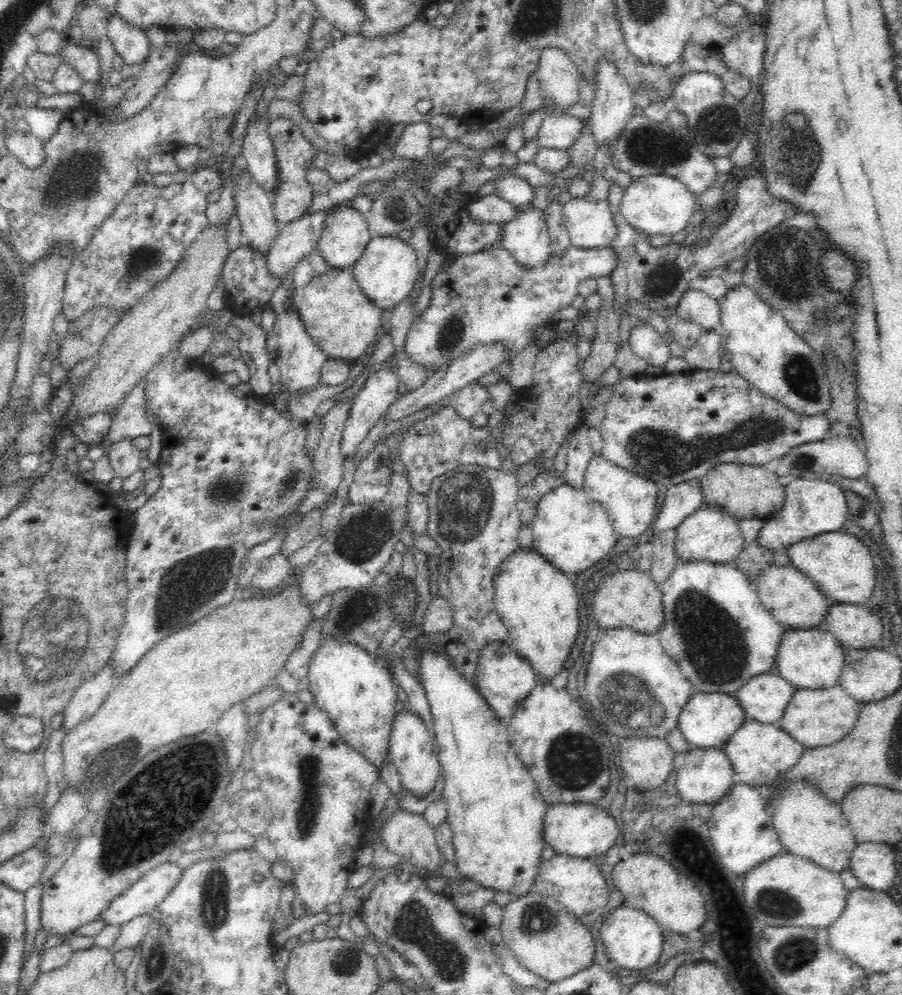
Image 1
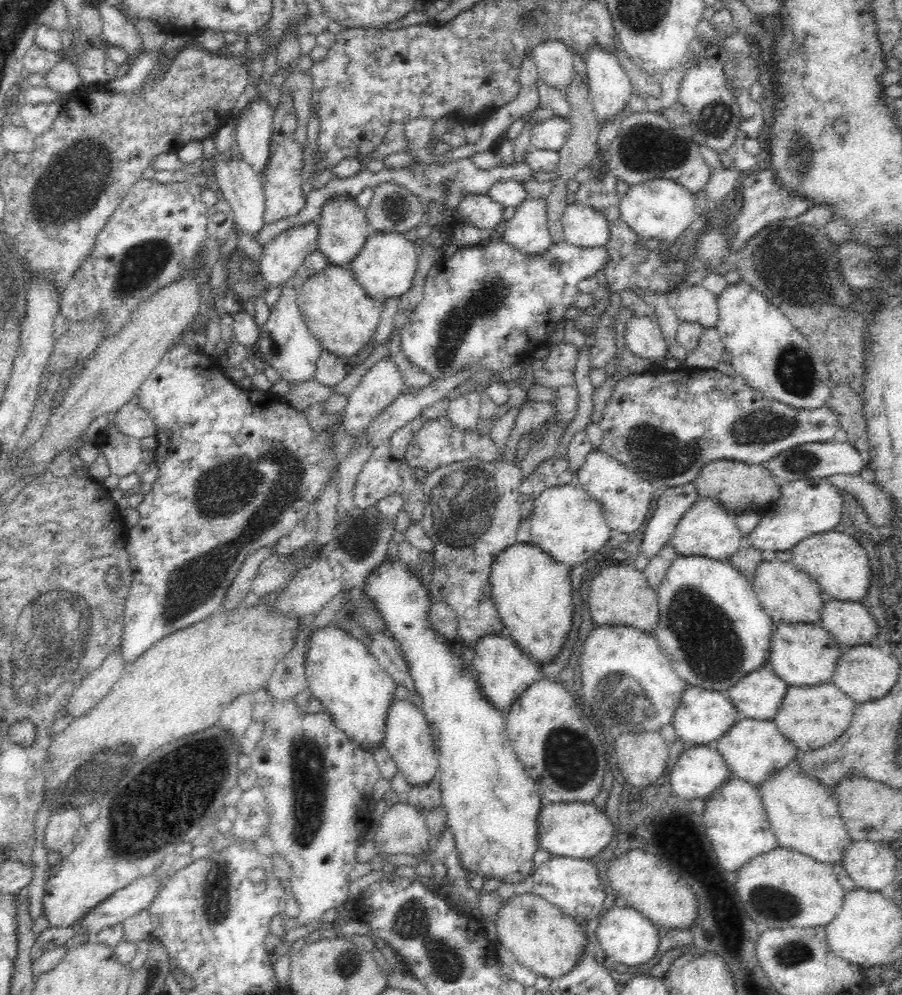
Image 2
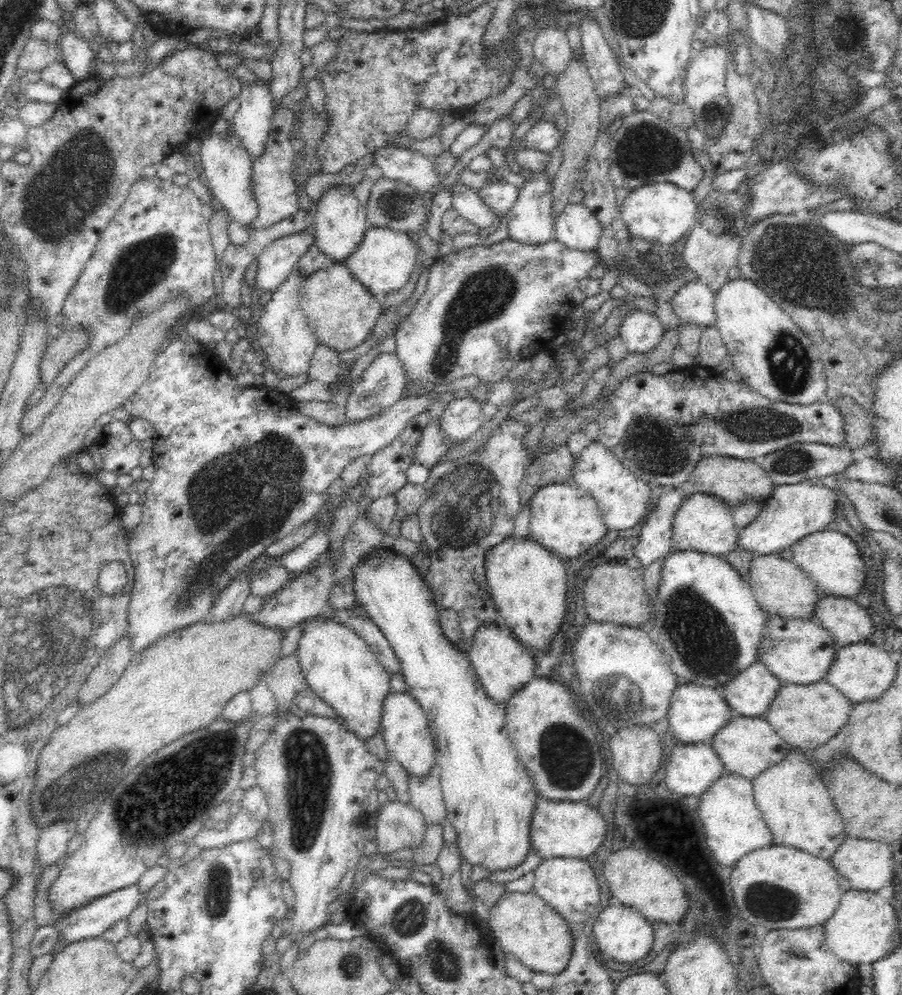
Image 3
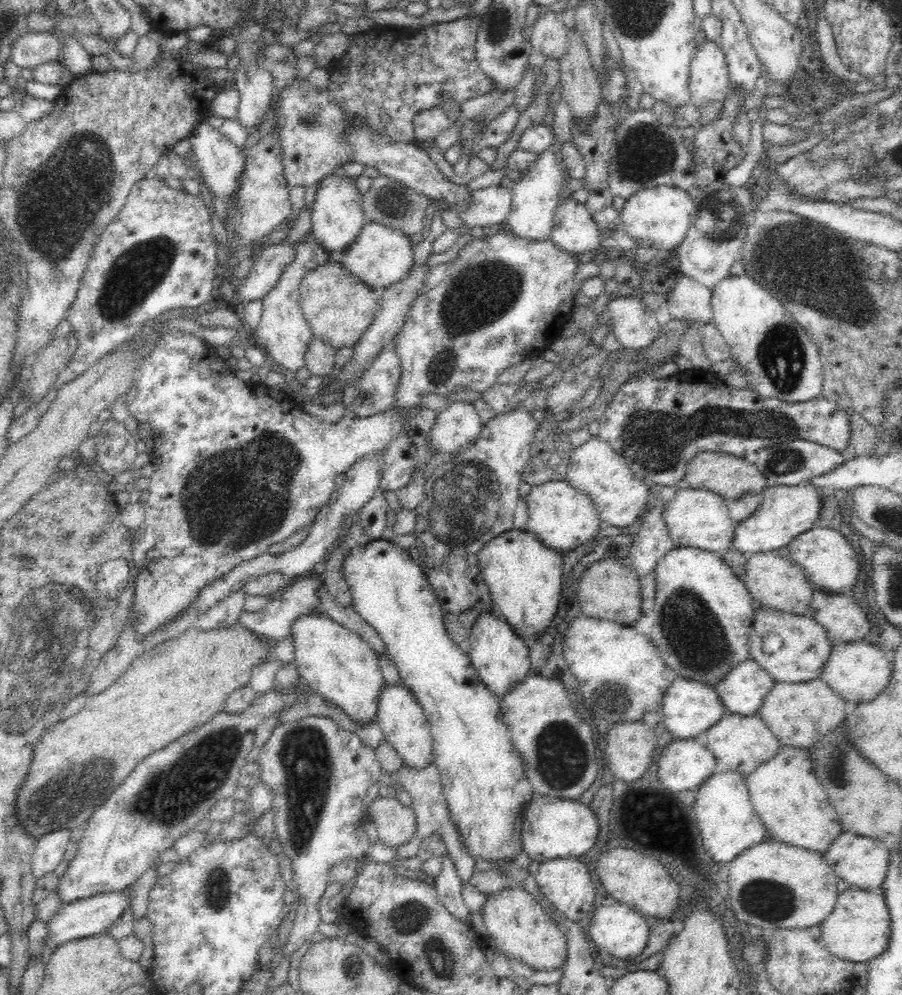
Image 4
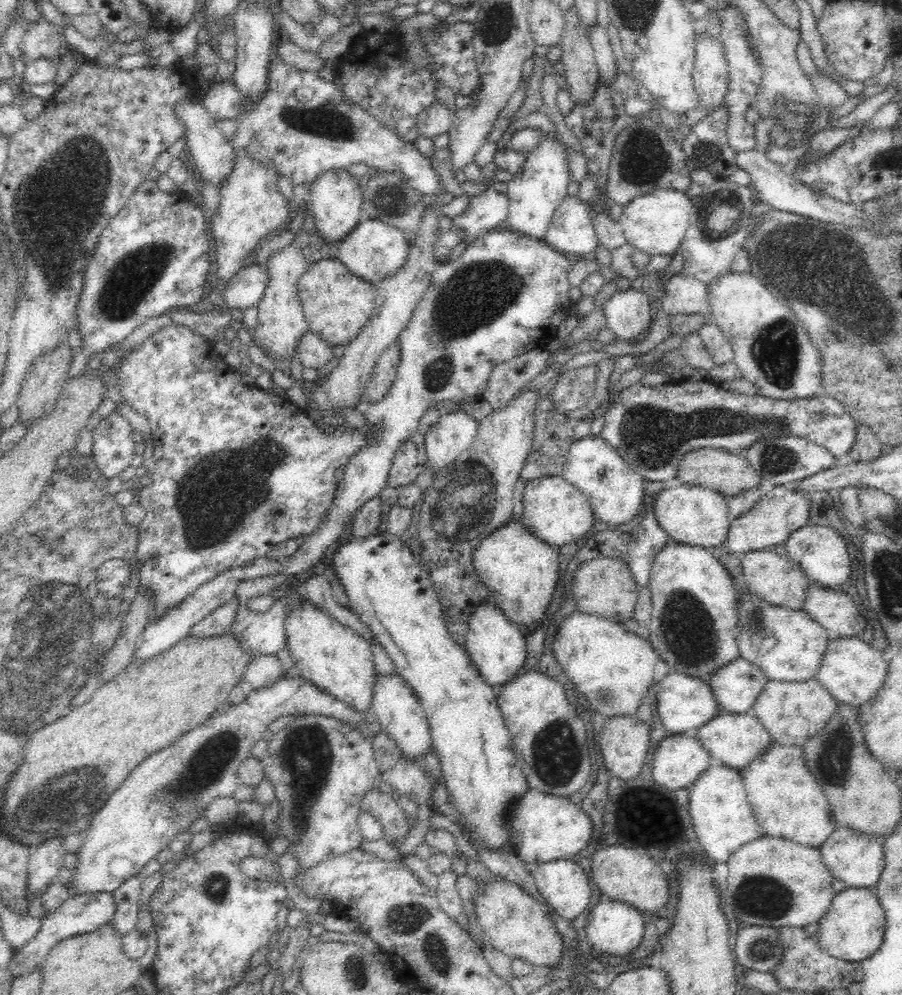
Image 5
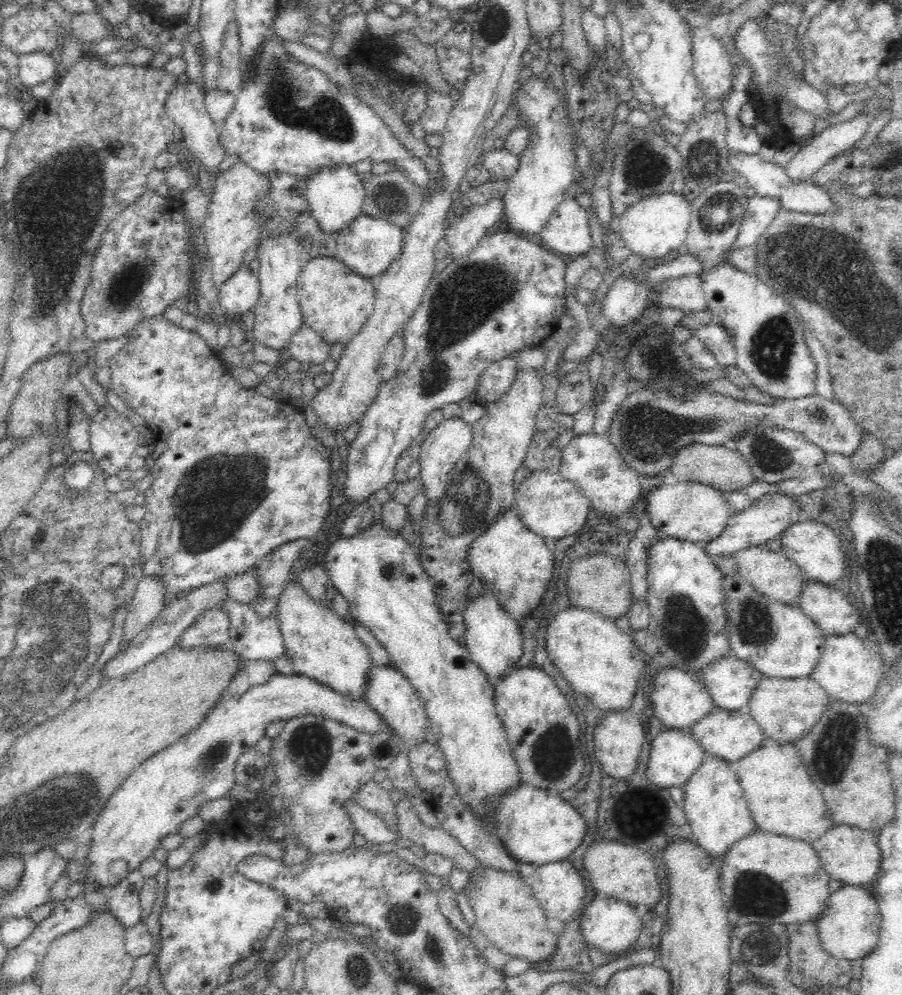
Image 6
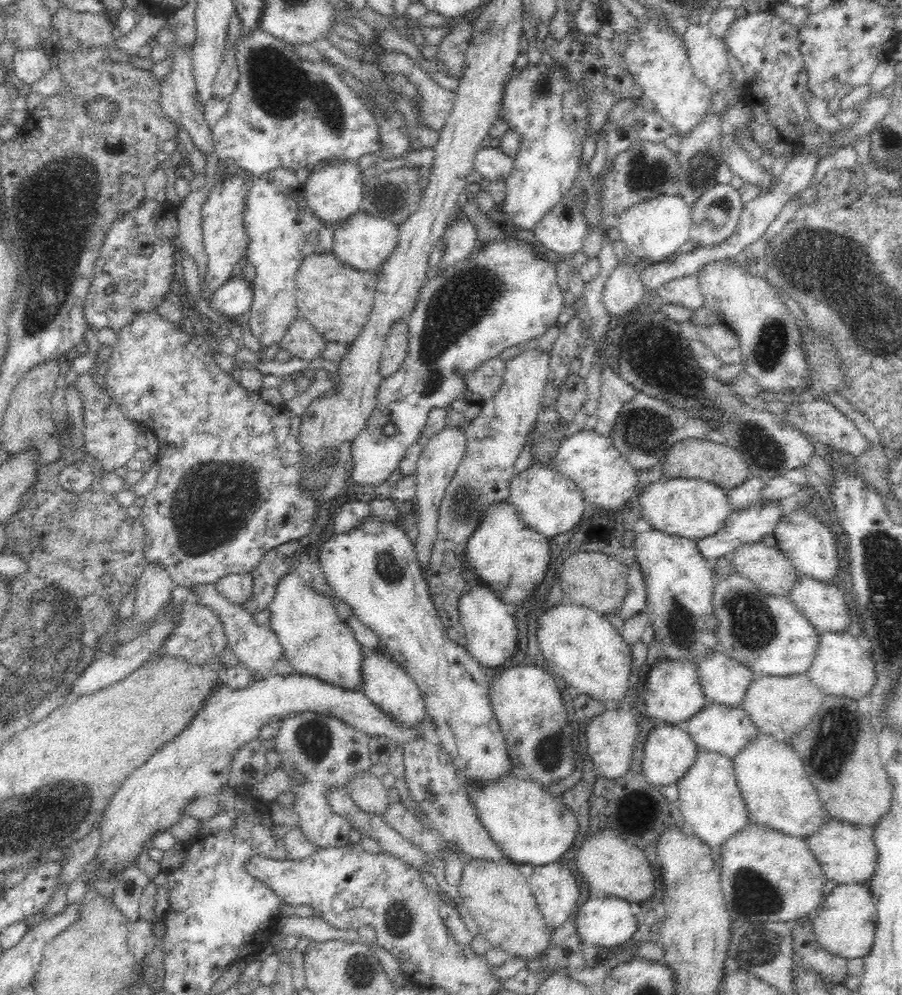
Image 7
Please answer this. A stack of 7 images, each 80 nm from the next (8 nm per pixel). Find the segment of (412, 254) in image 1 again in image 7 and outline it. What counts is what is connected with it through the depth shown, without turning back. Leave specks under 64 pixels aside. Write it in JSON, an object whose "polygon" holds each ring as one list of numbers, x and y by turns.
{"polygon":[[358,211,333,225,332,250,342,262,352,265,356,270,376,271,394,250,398,242,397,234,398,227,395,222]]}

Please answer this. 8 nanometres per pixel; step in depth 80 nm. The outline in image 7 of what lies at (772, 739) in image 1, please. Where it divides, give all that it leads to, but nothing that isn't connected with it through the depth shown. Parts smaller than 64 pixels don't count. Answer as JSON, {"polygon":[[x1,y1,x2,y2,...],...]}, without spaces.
{"polygon":[[709,701,702,709,696,710,683,727,690,735,690,738,697,744,699,749,706,749,723,754,728,758,734,758,752,738,761,734,759,728,752,722,746,711,740,704,726,706,717,702]]}

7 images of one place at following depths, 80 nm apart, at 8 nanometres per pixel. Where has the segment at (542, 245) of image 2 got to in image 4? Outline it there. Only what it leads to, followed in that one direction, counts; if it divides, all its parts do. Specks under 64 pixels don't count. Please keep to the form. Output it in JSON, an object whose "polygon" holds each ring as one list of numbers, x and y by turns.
{"polygon":[[548,146,538,153,538,158,528,166,526,172,514,176,511,210,504,224,516,236,529,240,546,240,552,230,552,218,561,202,561,191,566,184,565,165,556,158,556,146]]}

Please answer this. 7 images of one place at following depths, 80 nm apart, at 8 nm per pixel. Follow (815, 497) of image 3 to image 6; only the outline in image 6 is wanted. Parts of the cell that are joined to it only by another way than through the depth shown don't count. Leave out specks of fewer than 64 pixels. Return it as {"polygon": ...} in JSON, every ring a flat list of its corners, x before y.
{"polygon":[[768,492,762,498,759,498,752,506,742,510,740,513,732,514,728,520,726,528,724,528,720,536,716,536,714,540,703,544,704,551,708,557,719,557,724,555,733,555,742,548,748,546,761,546,768,540,774,540,782,534,782,530,786,530,788,526,794,525,800,518,800,508,795,498,786,494,776,492]]}

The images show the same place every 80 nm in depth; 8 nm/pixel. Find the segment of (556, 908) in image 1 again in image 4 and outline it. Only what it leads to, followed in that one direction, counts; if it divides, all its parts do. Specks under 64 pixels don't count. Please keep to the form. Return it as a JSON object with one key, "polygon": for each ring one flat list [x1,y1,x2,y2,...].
{"polygon":[[511,886,486,895,481,914,488,936,508,958,520,959,535,971,554,970,564,964,567,958,566,938,528,892]]}

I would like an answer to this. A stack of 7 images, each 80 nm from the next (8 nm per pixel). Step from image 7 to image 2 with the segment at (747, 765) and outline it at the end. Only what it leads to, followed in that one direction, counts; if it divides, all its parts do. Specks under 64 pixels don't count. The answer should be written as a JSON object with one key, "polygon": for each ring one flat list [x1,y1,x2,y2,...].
{"polygon":[[794,756,786,766,776,770,757,785,757,791,762,799,764,811,771,824,771,829,777,838,780,847,796,850,808,857,824,864,833,865,844,857,844,850,852,844,853,839,848,834,845,820,841,817,835,797,828,792,828,788,817,778,810,776,799,762,799,756]]}

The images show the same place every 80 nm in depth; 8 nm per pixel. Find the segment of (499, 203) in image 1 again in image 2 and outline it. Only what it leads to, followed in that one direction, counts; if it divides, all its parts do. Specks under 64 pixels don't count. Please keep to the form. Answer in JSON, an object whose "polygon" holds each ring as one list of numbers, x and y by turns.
{"polygon":[[464,194,456,210,460,212,460,219,464,223,480,229,497,229,502,224,505,208,494,203,486,194]]}

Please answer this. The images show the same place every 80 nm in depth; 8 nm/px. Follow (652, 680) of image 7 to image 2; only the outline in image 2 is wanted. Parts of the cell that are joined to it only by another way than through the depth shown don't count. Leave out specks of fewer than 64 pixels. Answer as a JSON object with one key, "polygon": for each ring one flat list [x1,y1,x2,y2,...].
{"polygon":[[687,685,684,692,680,694,678,708,672,714,671,725,674,728,676,738,685,745,713,745,739,719,740,714,732,705,727,694]]}

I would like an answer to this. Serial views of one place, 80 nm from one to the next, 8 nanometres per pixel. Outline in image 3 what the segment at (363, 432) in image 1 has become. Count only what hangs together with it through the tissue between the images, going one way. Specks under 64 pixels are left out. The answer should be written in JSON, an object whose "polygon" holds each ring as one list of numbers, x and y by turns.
{"polygon":[[379,353,371,364,363,370,363,374,352,387,346,406,347,422,354,423,368,419,370,416,385,410,388,406,396,404,403,397,405,388,404,365,400,362,396,353]]}

